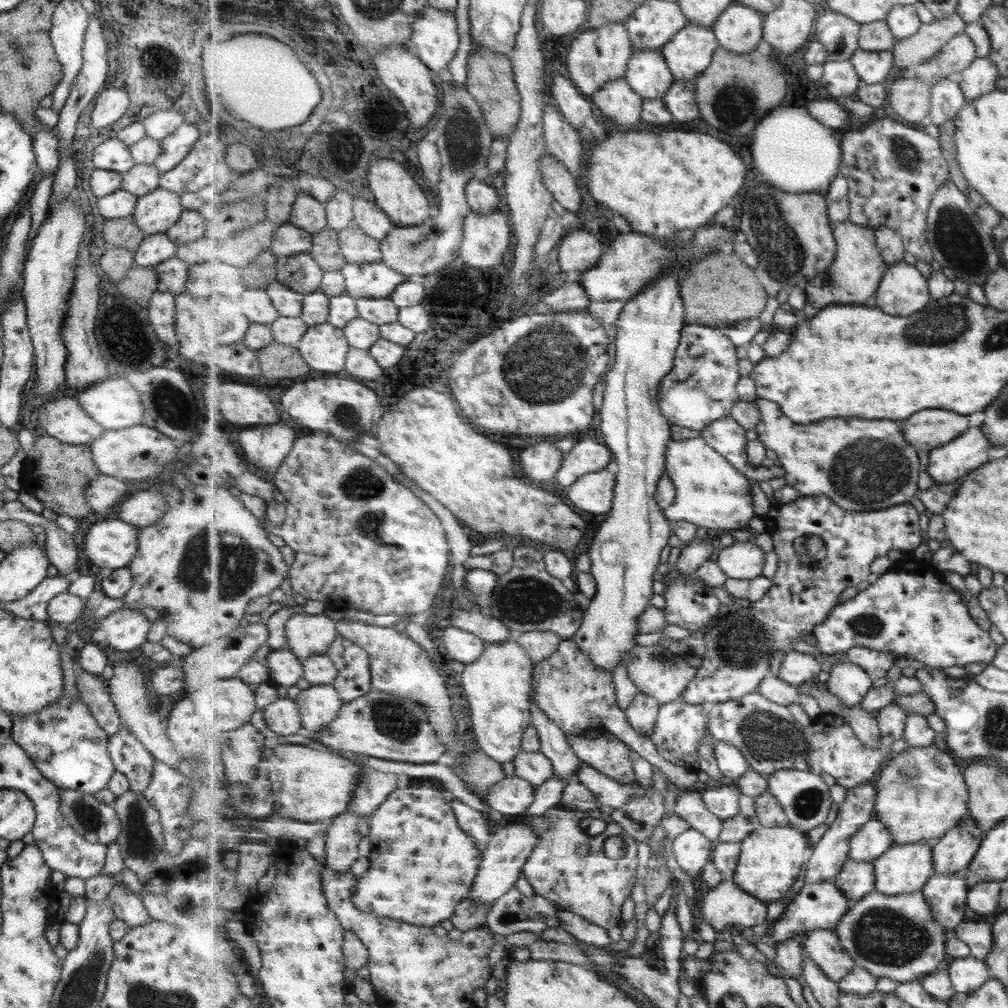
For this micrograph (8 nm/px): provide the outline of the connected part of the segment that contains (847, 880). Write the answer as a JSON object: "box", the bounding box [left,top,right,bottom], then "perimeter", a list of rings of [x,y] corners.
{"box":[834,858,876,901],"perimeter":[[[850,858],[834,882],[848,896],[849,901],[861,900],[876,888],[874,863]]]}

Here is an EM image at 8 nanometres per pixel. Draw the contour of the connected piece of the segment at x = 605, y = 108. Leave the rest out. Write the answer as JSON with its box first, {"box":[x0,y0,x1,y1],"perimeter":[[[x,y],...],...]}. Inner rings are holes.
{"box":[593,77,644,130],"perimeter":[[[626,77],[603,85],[593,96],[593,102],[617,130],[641,128],[644,98],[627,82]]]}

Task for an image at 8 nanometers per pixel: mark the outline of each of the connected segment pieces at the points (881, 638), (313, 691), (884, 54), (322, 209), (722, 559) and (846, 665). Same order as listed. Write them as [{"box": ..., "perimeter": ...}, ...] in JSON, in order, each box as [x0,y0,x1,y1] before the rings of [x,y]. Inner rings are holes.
[{"box":[813,561,999,669],"perimeter":[[[905,561],[887,571],[885,574],[880,575],[872,585],[869,585],[863,591],[859,591],[854,598],[835,606],[835,609],[831,610],[830,618],[827,618],[825,622],[822,622],[814,627],[813,635],[816,638],[816,648],[823,654],[831,655],[835,654],[835,652],[847,653],[852,648],[865,647],[893,655],[895,658],[919,660],[929,667],[939,669],[949,668],[949,666],[963,667],[967,666],[968,664],[981,662],[990,664],[990,662],[992,662],[996,657],[999,648],[999,645],[991,638],[989,631],[983,630],[983,628],[981,628],[981,626],[979,626],[979,624],[977,624],[973,618],[971,618],[969,608],[965,606],[962,596],[959,594],[959,592],[956,592],[953,587],[951,587],[951,582],[947,582],[947,578],[943,577],[943,570],[937,569],[936,566],[930,562],[908,564],[908,562]]]},{"box":[297,685,345,733],"perimeter":[[[311,685],[297,695],[306,733],[321,732],[338,717],[345,702],[333,685]]]},{"box":[850,49,894,84],"perimeter":[[[858,49],[850,61],[863,81],[869,84],[884,84],[893,70],[894,54],[893,51]]]},{"box":[290,192,328,235],"perimeter":[[[299,192],[290,222],[312,235],[328,226],[326,206],[309,194]]]},{"box":[714,541,766,580],"perimeter":[[[756,541],[734,542],[724,548],[714,559],[731,578],[753,580],[762,575],[766,554]]]},{"box":[828,660,873,707],"perimeter":[[[849,660],[832,664],[828,689],[848,707],[860,705],[873,686],[870,674]]]}]

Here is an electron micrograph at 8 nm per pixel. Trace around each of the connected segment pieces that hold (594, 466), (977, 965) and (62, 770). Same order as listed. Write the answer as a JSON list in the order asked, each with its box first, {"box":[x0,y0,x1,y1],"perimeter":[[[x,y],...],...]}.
[{"box":[555,438,612,489],"perimeter":[[[581,438],[563,458],[563,466],[556,475],[555,482],[567,489],[581,476],[599,472],[611,466],[612,456],[609,447],[592,439]]]},{"box":[947,956,991,994],"perimeter":[[[973,956],[953,959],[947,971],[958,994],[979,990],[991,978],[991,970],[986,962]]]},{"box":[10,695,114,794],"perimeter":[[[62,695],[37,714],[13,718],[10,737],[26,752],[36,769],[62,790],[95,794],[103,789],[114,768],[107,753],[108,734],[97,726],[80,698],[71,701]]]}]

